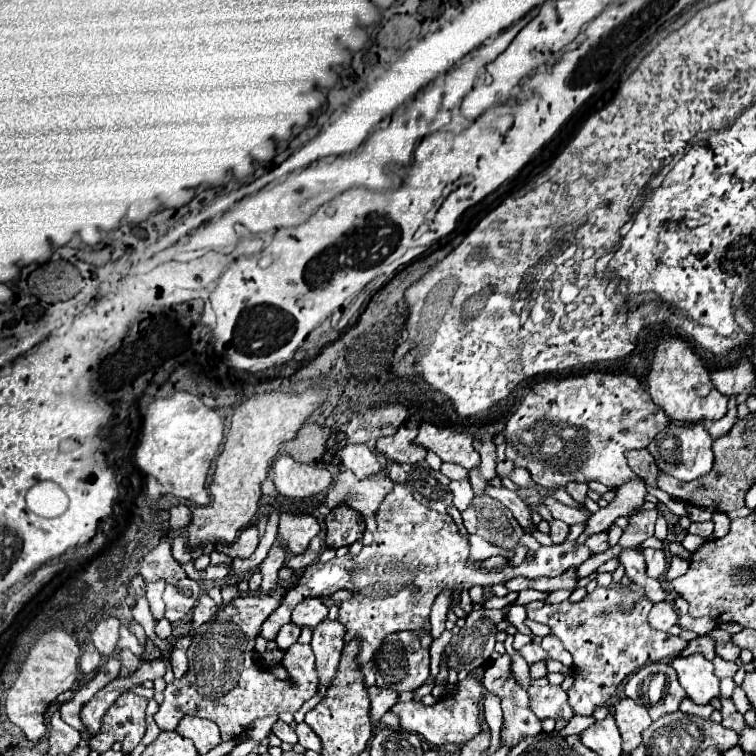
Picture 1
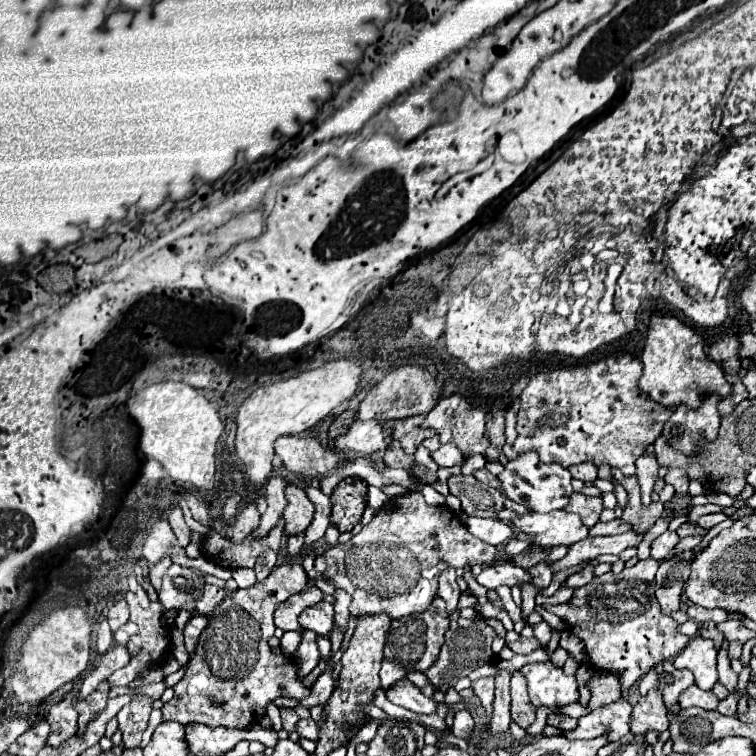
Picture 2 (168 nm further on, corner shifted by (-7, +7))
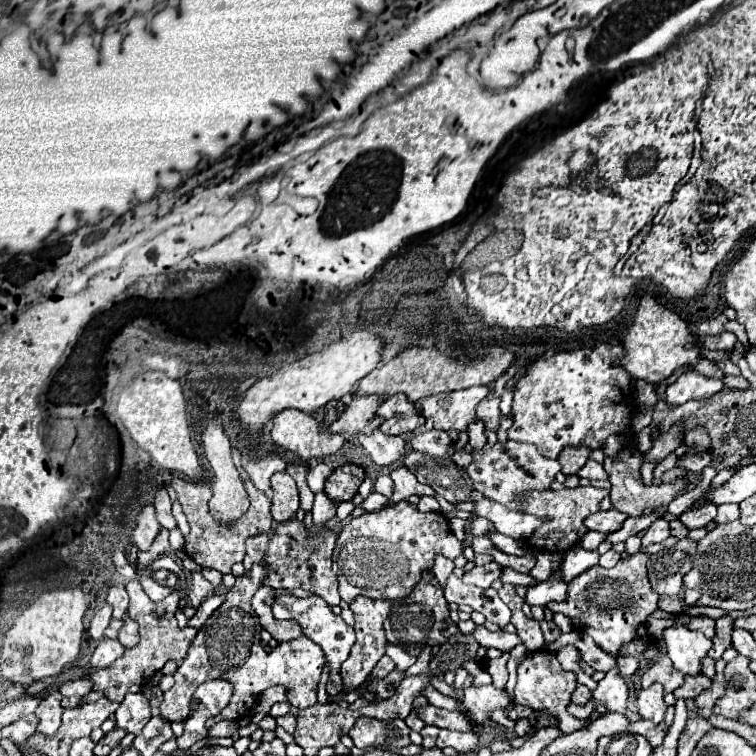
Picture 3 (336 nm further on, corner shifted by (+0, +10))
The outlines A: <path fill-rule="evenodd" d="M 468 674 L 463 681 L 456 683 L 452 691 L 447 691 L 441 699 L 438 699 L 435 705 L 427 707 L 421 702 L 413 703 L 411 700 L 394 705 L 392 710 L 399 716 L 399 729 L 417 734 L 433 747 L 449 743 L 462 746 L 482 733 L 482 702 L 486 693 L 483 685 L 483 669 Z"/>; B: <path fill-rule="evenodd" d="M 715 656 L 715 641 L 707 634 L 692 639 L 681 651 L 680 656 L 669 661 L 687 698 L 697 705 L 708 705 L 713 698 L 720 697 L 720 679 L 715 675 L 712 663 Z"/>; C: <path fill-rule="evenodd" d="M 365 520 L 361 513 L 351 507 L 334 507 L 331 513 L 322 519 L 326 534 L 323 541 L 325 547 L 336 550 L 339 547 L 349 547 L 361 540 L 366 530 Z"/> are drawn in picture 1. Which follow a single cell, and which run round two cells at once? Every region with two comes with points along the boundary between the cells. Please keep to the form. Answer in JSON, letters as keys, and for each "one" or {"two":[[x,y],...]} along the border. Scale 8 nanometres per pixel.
{"A":"one","B":{"two":[[680,656],[698,652],[711,661]]},"C":"one"}

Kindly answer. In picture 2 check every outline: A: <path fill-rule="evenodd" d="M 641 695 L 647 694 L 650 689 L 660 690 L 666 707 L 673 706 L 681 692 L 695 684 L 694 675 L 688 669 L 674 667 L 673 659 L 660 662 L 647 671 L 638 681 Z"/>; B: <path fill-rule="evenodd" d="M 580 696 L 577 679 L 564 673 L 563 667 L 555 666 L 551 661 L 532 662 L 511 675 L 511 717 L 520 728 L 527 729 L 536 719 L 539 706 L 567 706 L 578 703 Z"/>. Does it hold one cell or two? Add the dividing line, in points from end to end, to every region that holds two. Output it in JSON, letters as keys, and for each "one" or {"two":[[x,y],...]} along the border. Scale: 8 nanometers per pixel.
{"A":"one","B":{"two":[[520,671],[526,682],[528,699],[536,707]]}}

